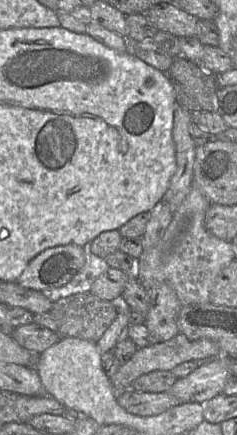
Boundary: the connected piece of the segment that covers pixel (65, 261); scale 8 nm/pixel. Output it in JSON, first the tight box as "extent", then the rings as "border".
{"extent":[18,244,85,291],"border":[[[67,244],[45,249],[26,266],[18,280],[20,286],[37,291],[55,289],[66,285],[85,264],[85,247]]]}

